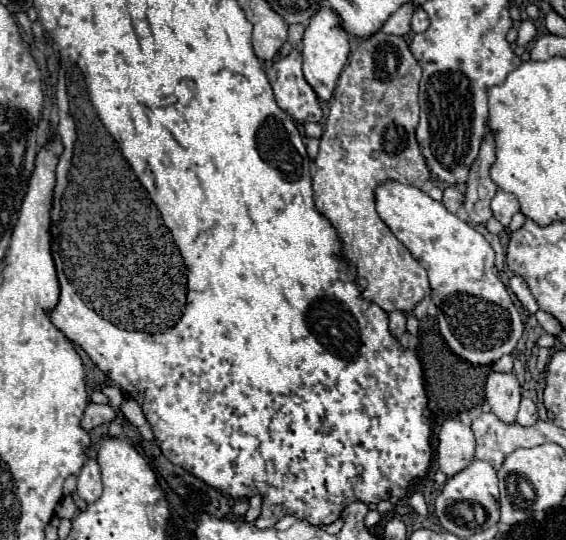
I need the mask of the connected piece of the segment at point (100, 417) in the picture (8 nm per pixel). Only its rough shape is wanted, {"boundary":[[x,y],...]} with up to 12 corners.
{"boundary":[[88,404],[82,426],[92,430],[116,418],[104,404]]}

